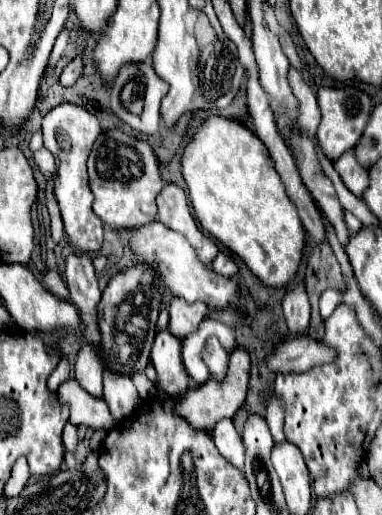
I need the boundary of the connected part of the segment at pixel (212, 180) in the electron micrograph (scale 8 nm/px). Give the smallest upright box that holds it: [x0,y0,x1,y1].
[182,117,306,287]

